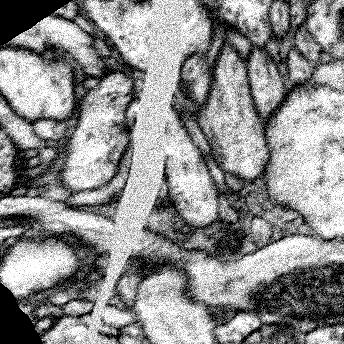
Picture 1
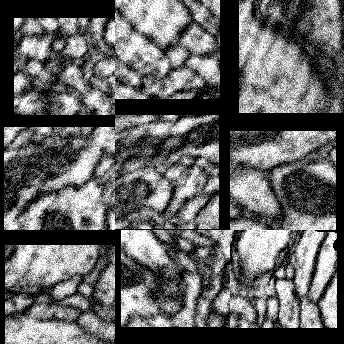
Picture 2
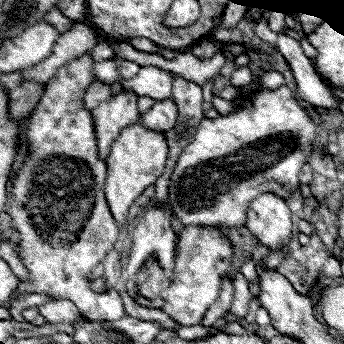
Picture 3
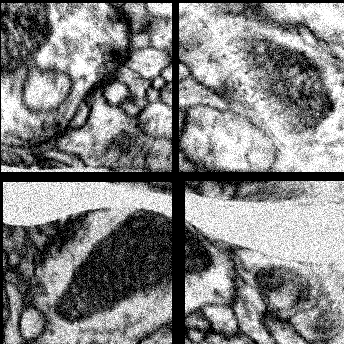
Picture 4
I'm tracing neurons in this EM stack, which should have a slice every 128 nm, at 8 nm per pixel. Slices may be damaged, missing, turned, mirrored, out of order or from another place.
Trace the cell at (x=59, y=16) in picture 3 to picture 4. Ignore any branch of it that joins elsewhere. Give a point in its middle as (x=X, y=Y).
(x=134, y=9)

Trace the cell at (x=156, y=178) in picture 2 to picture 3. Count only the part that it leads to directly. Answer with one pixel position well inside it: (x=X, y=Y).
(x=123, y=337)

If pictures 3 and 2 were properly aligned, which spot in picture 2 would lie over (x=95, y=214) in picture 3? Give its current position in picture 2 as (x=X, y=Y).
(x=81, y=207)

